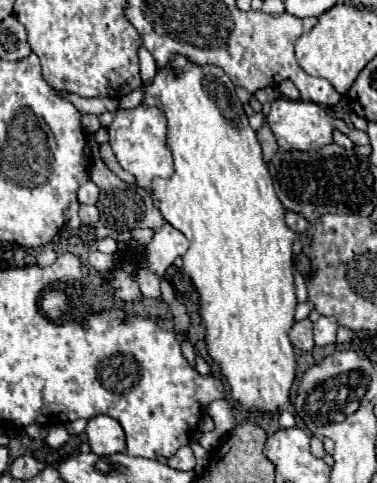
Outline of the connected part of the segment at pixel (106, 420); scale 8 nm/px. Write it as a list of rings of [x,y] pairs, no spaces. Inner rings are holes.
[[[97,415],[97,417],[89,419],[85,433],[87,433],[91,449],[97,455],[113,455],[113,453],[125,451],[123,427],[107,415]]]

